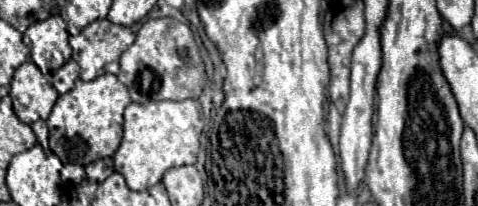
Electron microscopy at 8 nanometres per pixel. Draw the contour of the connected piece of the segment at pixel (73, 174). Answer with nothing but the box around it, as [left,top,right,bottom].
[61,163,85,185]

